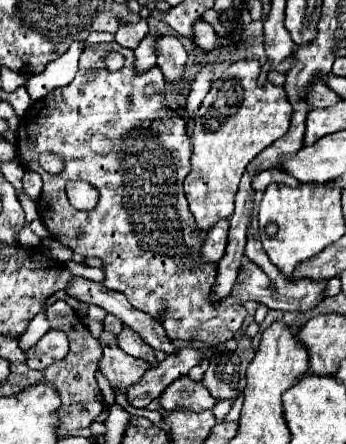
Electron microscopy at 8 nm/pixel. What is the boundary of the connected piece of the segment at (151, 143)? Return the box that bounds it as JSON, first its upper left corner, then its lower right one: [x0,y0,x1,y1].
[16,42,328,344]

